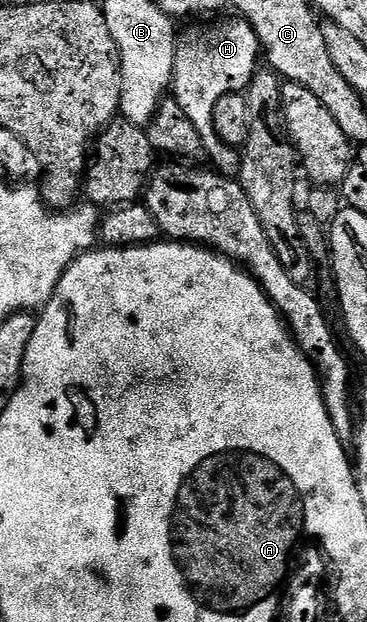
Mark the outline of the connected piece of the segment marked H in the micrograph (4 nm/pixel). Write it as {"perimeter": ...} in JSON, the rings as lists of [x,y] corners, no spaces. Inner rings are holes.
{"perimeter":[[[242,17],[227,19],[224,23],[207,23],[204,27],[191,27],[188,31],[180,30],[175,41],[175,60],[173,61],[173,77],[171,85],[173,97],[185,109],[189,121],[193,121],[193,126],[197,128],[197,133],[201,133],[201,141],[205,141],[207,159],[212,163],[214,170],[218,171],[227,179],[238,179],[243,164],[243,156],[236,148],[230,147],[217,137],[217,129],[213,125],[213,108],[217,106],[217,101],[234,91],[246,92],[251,79],[261,63],[261,48],[257,33],[247,24],[247,20]]]}

